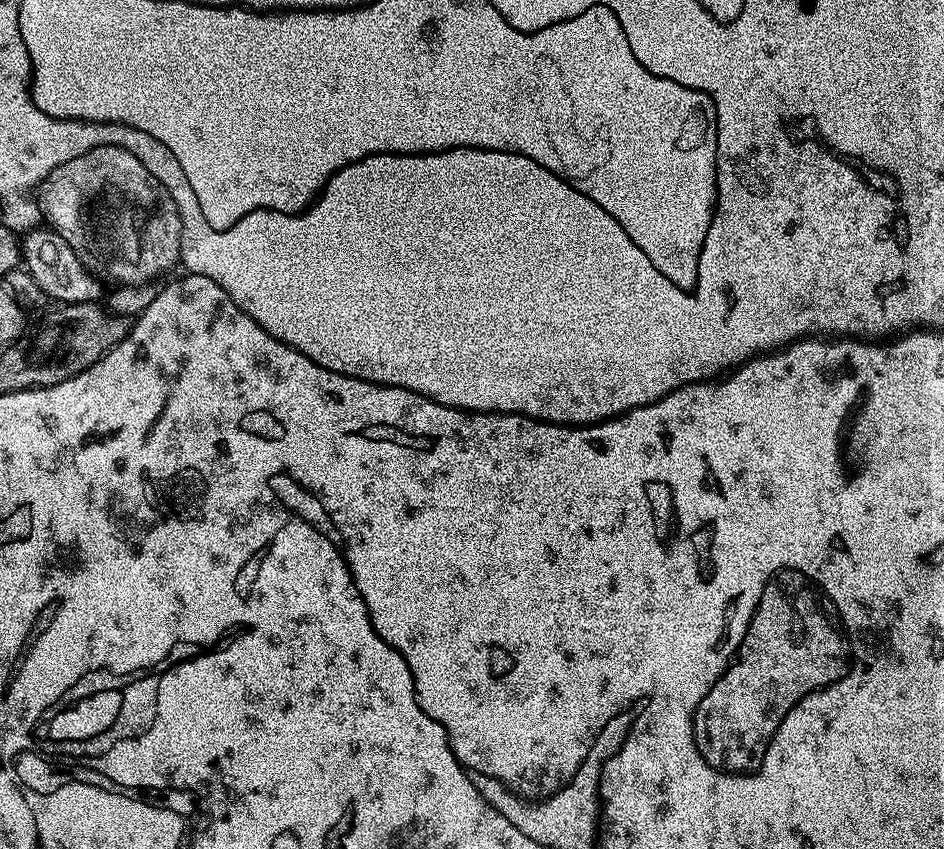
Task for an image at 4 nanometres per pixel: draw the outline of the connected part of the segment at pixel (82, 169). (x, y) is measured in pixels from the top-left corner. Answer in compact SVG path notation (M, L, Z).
M96 148L58 166L39 185L38 203L43 219L49 225L75 227L76 216L80 216L80 204L84 204L84 196L96 196L96 192L100 192L100 188L108 188L108 184L116 184L116 188L124 188L124 192L155 191L152 188L152 175L146 166L136 164L128 152L116 152L116 148Z

